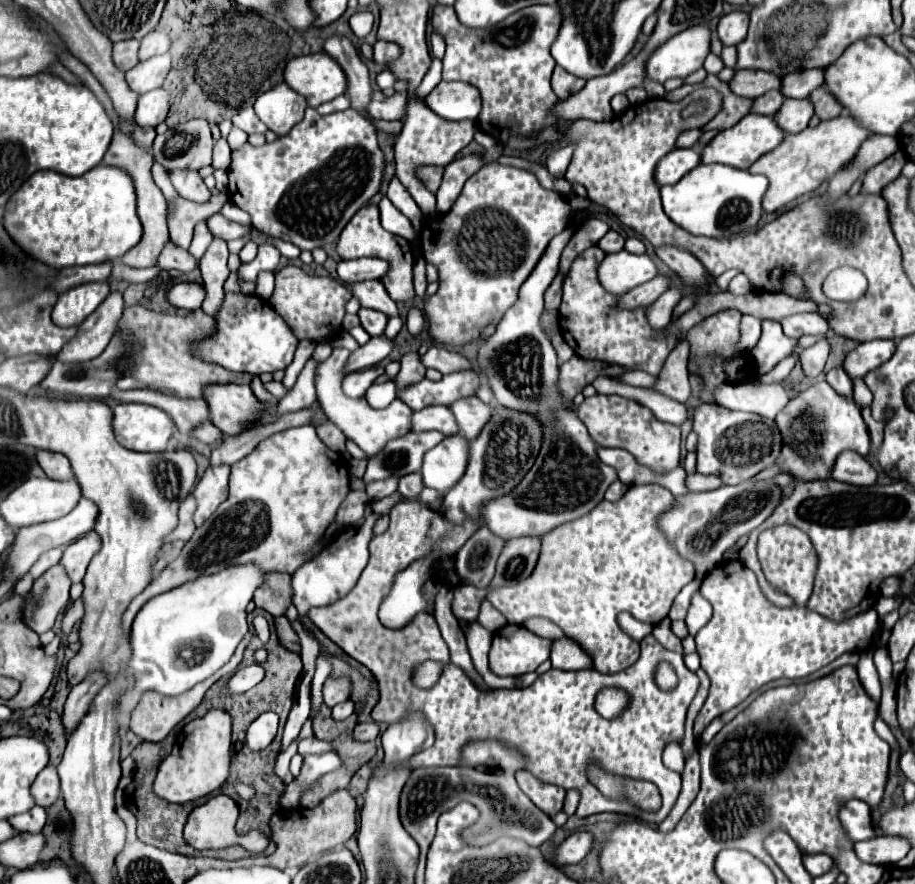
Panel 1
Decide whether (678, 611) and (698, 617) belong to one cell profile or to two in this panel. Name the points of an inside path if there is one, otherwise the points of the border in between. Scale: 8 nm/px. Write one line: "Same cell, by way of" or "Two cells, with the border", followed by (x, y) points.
Two cells, with the border (684, 620), (686, 618), (687, 612), (689, 611), (689, 608), (691, 607), (691, 600), (693, 599), (693, 596), (699, 591)

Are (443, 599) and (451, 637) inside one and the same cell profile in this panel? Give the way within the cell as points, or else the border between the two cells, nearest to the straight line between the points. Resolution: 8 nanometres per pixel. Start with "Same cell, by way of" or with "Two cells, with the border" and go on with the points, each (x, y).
Same cell, by way of (448, 634)

